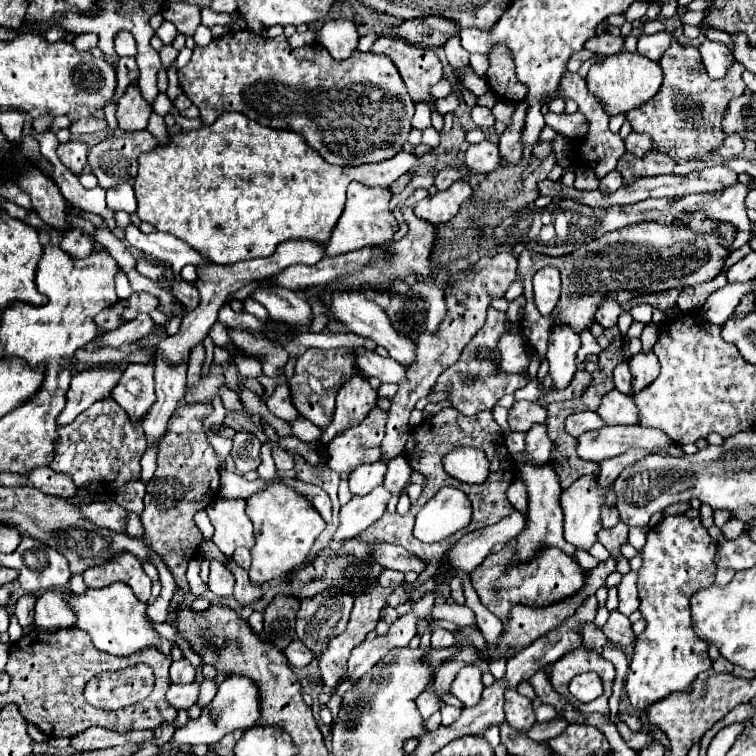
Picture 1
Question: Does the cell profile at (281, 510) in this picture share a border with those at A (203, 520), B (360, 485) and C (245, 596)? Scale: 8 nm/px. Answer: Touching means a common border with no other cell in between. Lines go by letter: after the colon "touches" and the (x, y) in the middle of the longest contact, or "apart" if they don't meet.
A: apart
B: apart
C: touches (251, 583)

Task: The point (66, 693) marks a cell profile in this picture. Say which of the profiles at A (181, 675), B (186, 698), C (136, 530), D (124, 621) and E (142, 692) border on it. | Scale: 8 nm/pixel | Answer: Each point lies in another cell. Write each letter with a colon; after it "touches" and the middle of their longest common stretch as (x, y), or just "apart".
A: touches (168, 673)
B: touches (167, 701)
C: apart
D: touches (104, 650)
E: touches (116, 670)

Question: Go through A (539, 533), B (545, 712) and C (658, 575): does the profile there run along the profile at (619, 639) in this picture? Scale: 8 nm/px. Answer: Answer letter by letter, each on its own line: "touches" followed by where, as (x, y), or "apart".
A: apart
B: apart
C: touches (635, 643)

